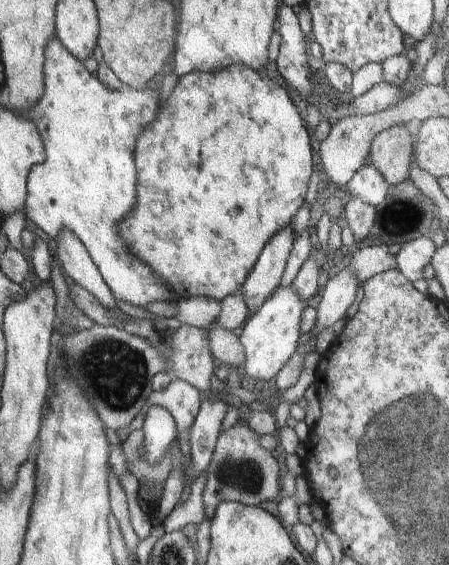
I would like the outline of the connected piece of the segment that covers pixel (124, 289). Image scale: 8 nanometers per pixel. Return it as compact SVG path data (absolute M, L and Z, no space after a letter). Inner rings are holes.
M56 37L47 44L44 58L44 94L25 114L36 127L45 152L44 162L34 165L26 179L27 197L23 213L27 221L31 221L55 240L63 230L73 232L88 251L92 262L116 300L121 299L142 308L156 301L178 301L175 292L172 292L159 276L148 270L148 267L127 251L117 231L119 222L131 213L137 201L135 142L143 129L155 119L161 89L155 90L150 86L135 89L123 85L120 91L114 91L110 87L104 87L97 75L90 73Z

